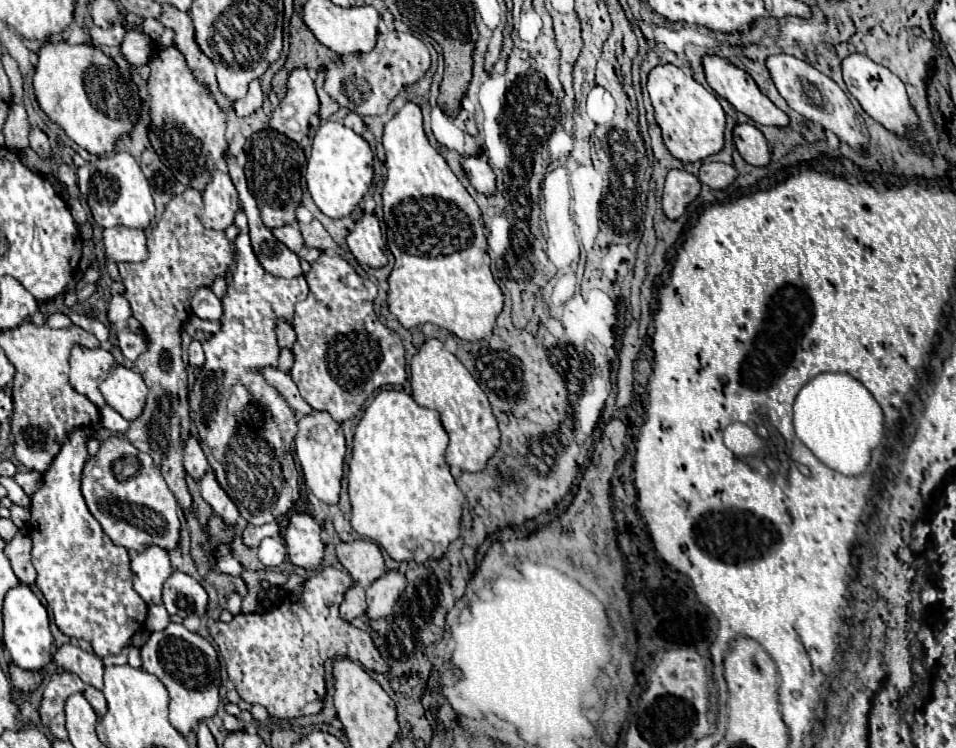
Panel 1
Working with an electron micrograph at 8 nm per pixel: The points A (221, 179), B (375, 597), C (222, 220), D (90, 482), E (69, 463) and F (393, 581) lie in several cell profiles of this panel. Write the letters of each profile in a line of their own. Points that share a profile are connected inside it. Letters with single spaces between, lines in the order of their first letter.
A C
B F
D
E

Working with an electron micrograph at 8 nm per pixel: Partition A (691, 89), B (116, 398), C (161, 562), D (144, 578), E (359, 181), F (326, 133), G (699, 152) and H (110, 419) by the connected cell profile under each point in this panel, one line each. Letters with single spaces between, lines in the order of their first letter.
A G
B
C D
E F
H

